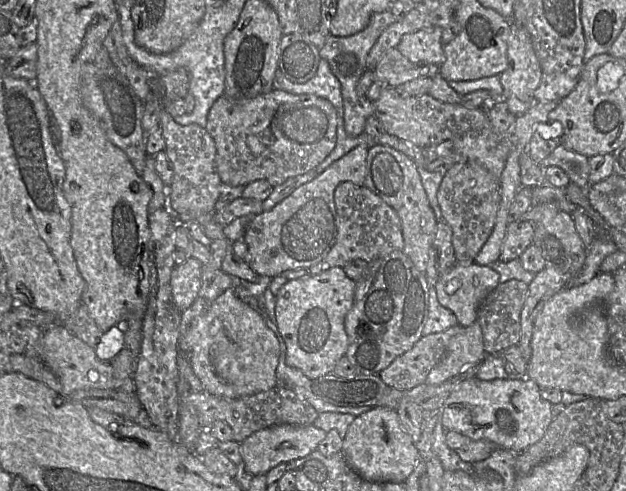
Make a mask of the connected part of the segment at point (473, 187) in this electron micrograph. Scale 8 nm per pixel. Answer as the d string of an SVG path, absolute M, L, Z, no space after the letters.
M474 163L453 164L445 170L437 192L437 200L442 219L452 229L452 244L457 262L474 262L495 225L500 204L499 179Z

